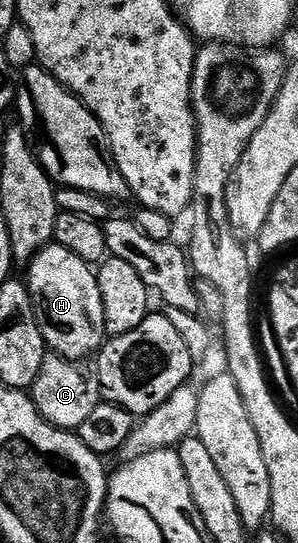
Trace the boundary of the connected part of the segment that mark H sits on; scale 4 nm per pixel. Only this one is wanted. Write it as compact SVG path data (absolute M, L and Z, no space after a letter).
M50 244L34 256L33 261L28 263L27 270L29 270L29 278L27 277L29 295L37 317L37 327L41 329L46 347L52 353L74 360L85 360L88 354L96 355L106 341L107 335L103 316L103 296L99 296L99 284L94 267L88 262L79 260L75 252L67 252L67 248Z

